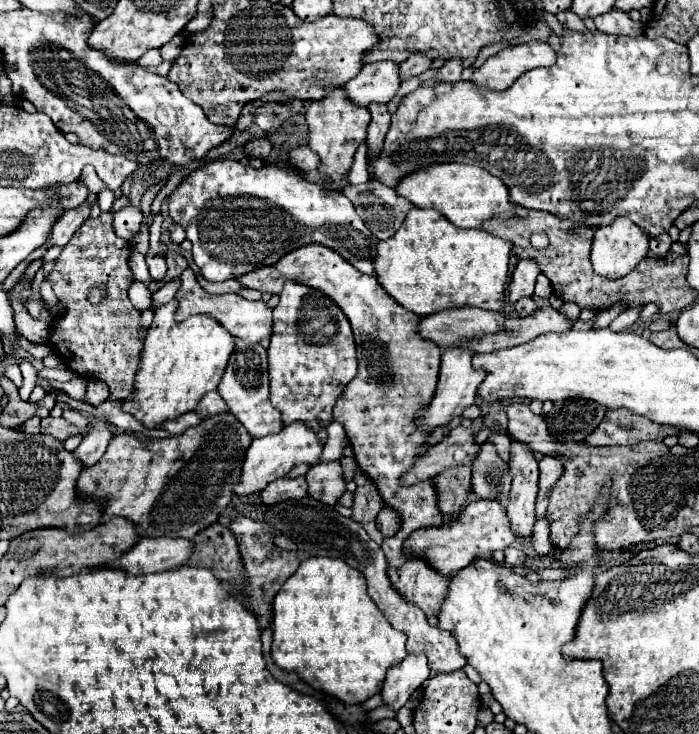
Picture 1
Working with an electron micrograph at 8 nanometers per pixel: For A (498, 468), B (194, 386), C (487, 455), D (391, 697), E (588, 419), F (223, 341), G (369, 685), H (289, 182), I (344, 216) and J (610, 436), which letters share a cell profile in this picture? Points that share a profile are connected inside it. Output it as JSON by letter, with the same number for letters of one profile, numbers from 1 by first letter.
{"A":1,"B":2,"C":1,"D":3,"E":4,"F":2,"G":5,"H":6,"I":6,"J":7}

